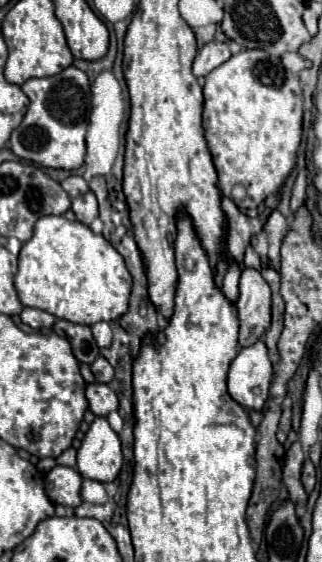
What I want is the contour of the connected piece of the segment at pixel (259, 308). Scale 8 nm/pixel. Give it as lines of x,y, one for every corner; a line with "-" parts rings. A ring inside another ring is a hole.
245,269
239,283
239,345
249,347
265,335
271,323
271,289
255,269

